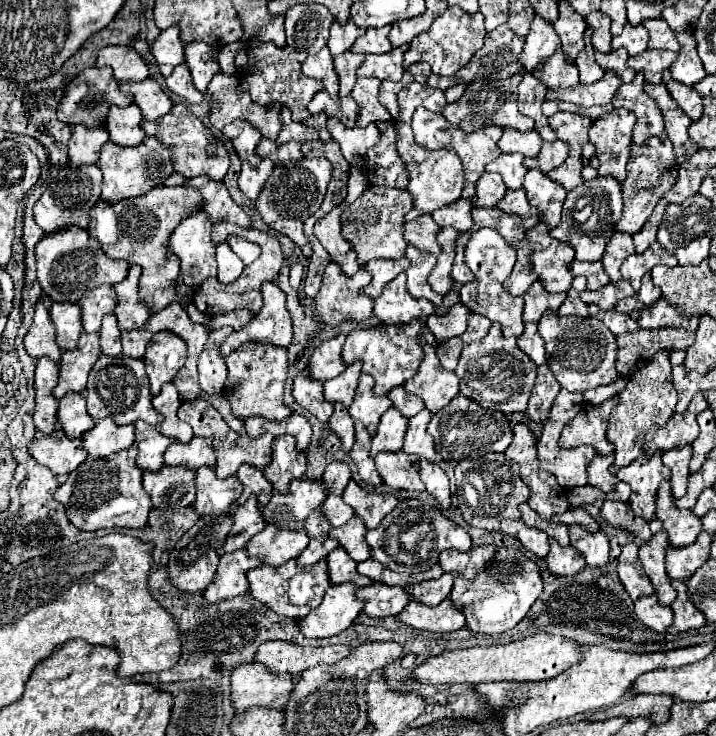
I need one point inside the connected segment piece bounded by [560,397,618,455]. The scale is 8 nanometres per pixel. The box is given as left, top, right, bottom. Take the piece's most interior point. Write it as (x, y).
(588, 427)

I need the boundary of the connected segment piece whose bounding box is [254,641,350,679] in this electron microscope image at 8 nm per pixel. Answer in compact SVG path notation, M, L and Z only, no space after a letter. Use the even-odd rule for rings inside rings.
M268 641L258 647L254 661L266 665L274 675L288 673L296 679L308 667L326 663L334 665L350 653L348 645L330 645L330 647L298 647L284 641Z

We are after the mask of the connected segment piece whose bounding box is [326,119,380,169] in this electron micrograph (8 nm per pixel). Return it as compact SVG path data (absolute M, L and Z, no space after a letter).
M328 119L326 129L330 131L330 137L340 145L346 161L358 169L362 169L362 165L364 165L366 151L372 145L376 145L380 139L380 131L376 129L374 123L370 123L366 127L348 129L338 119Z

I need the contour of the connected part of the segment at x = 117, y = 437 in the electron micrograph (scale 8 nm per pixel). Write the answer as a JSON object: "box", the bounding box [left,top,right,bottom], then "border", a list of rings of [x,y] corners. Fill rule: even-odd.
{"box":[82,419,134,459],"border":[[[102,419],[94,429],[82,435],[82,449],[88,453],[88,459],[102,459],[110,453],[128,449],[134,443],[132,425],[114,425],[112,419]]]}

